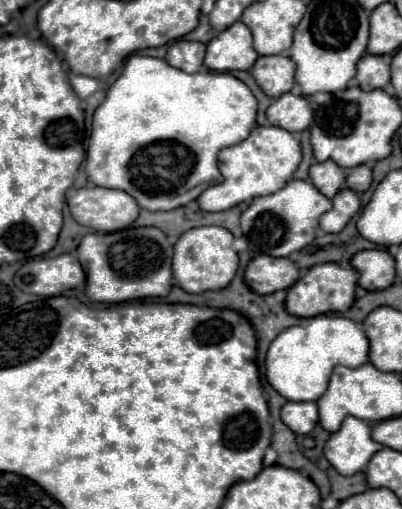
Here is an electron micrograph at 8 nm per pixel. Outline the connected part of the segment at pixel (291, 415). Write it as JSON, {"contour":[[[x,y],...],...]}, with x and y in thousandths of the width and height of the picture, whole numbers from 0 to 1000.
{"contour":[[[711,788],[697,807],[697,823],[731,851],[761,855],[791,831],[791,800],[781,788]]]}

